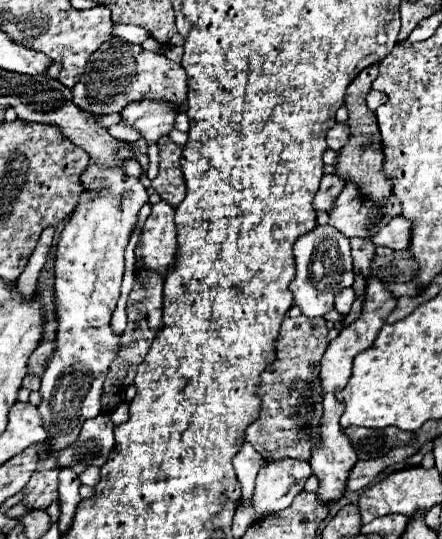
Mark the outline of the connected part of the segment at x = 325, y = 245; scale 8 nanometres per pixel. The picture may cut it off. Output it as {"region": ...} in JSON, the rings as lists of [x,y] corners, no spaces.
{"region":[[[316,226],[312,232],[300,236],[294,244],[294,260],[296,260],[296,276],[290,282],[290,290],[294,294],[294,304],[302,310],[304,316],[324,316],[334,308],[334,290],[348,288],[354,282],[354,272],[350,268],[350,242],[348,238],[332,228]]]}

